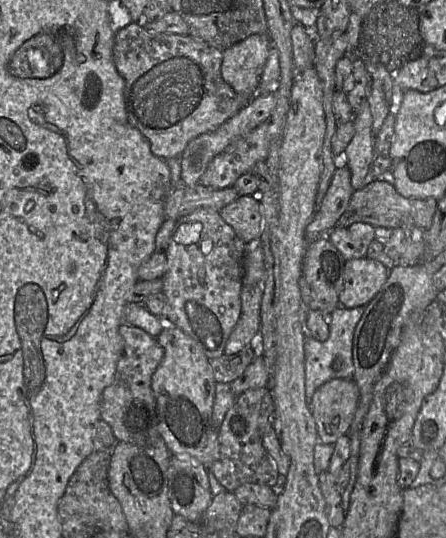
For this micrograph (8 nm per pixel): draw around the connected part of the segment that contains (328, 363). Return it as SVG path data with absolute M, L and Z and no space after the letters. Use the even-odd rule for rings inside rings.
M342 304L327 315L329 326L329 337L326 341L320 342L311 336L307 336L304 342L305 355L305 396L306 402L311 409L311 400L315 391L324 383L332 379L354 379L355 366L353 363L353 337L356 325L360 321L365 306L345 308ZM339 358L342 362L341 369L334 371L333 361Z

